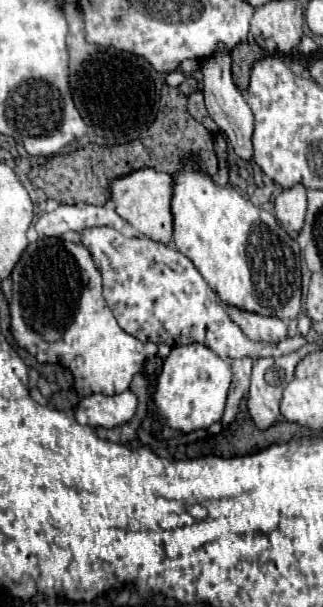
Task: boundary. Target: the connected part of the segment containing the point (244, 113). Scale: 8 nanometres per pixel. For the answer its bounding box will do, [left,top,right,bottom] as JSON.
[201,47,253,161]

